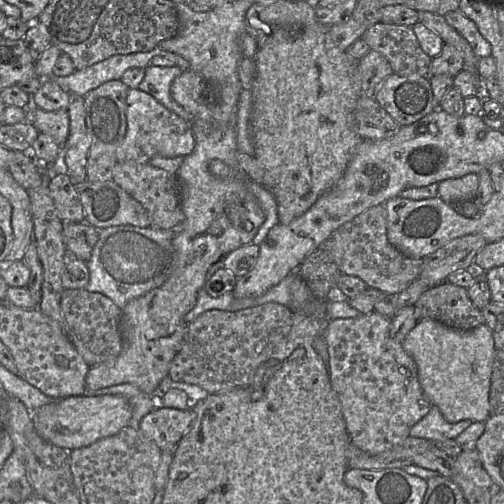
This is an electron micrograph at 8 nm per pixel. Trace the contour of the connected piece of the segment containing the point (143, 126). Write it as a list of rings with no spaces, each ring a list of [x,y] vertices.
[[[140,89],[128,90],[126,97],[127,131],[117,150],[118,162],[149,163],[154,157],[174,158],[190,154],[194,148],[192,123],[170,111]]]

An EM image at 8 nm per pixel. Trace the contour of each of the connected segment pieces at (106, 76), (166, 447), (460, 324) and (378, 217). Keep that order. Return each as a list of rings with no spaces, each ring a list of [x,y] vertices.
[[[156,47],[147,52],[130,54],[117,54],[91,66],[76,70],[69,76],[49,78],[57,83],[60,88],[70,95],[83,97],[91,90],[111,80],[120,80],[124,72],[131,68],[145,69],[150,65],[150,60],[155,56],[172,58],[177,67],[182,71],[188,70],[190,63],[180,55]]]
[[[157,407],[145,415],[137,427],[154,441],[161,451],[173,451],[193,420],[194,412],[191,408],[179,410]]]
[[[452,283],[429,287],[413,306],[417,321],[433,318],[456,329],[472,329],[485,324],[482,309],[473,304],[467,289]]]
[[[373,206],[335,230],[329,238],[329,248],[340,273],[362,279],[368,287],[398,294],[416,280],[423,258],[413,258],[394,247],[387,237],[386,209]]]

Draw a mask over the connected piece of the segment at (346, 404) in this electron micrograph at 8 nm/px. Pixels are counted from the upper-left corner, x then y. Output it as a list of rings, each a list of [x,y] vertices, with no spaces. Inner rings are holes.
[[[374,311],[353,318],[329,320],[324,331],[329,361],[329,379],[341,404],[349,442],[362,451],[379,454],[403,442],[409,431],[430,410],[432,403],[418,379],[417,366],[402,343],[390,336],[390,319]]]

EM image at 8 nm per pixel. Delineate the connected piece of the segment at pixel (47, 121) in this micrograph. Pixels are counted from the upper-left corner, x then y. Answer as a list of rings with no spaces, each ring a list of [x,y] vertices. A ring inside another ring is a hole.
[[[31,106],[28,111],[28,121],[39,131],[51,136],[58,144],[63,145],[69,135],[69,115],[67,110],[44,111]]]

